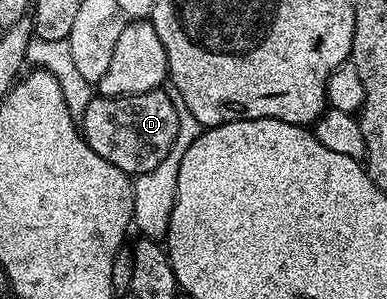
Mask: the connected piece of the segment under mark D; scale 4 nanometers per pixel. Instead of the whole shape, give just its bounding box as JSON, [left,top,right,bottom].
[80,88,178,175]

